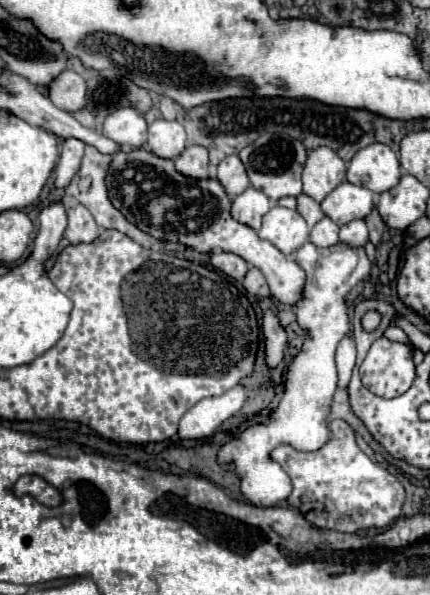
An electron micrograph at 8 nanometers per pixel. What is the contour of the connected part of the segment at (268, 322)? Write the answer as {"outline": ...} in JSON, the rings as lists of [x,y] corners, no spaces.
{"outline":[[[272,310],[264,312],[264,338],[266,338],[266,362],[270,368],[276,368],[282,360],[286,348],[286,330],[282,328],[278,316]]]}

